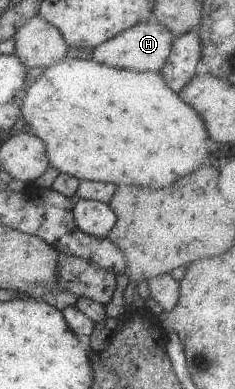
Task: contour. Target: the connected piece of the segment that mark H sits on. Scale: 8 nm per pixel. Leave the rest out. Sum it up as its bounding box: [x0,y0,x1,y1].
[92,20,175,73]

